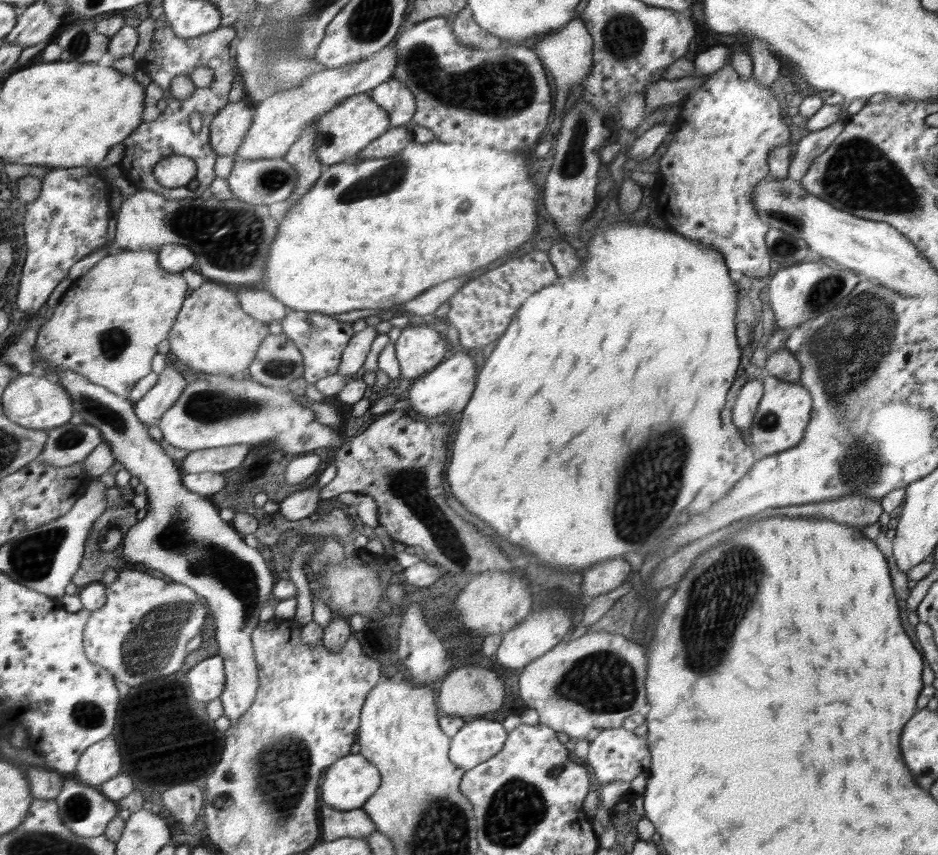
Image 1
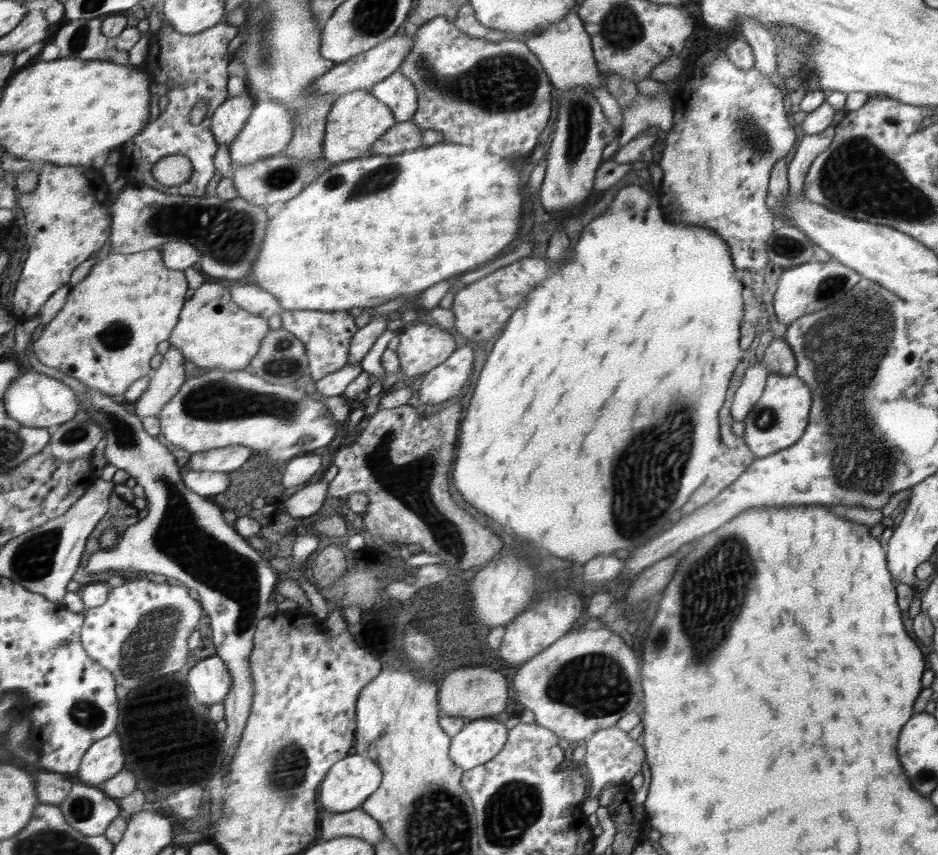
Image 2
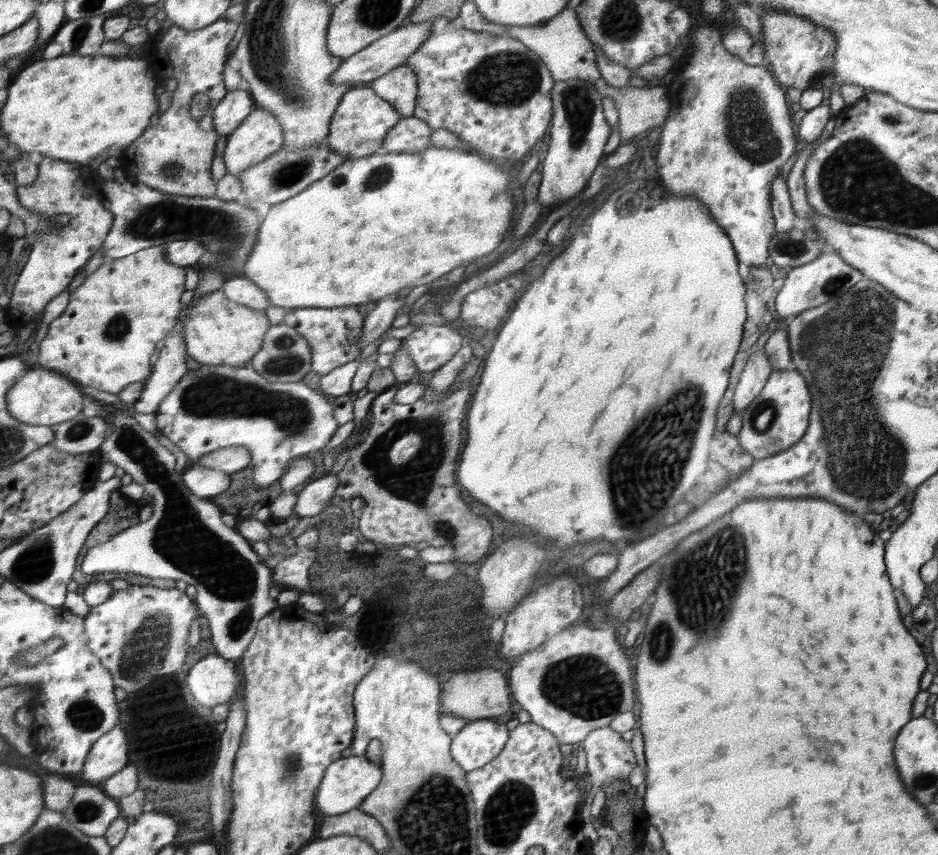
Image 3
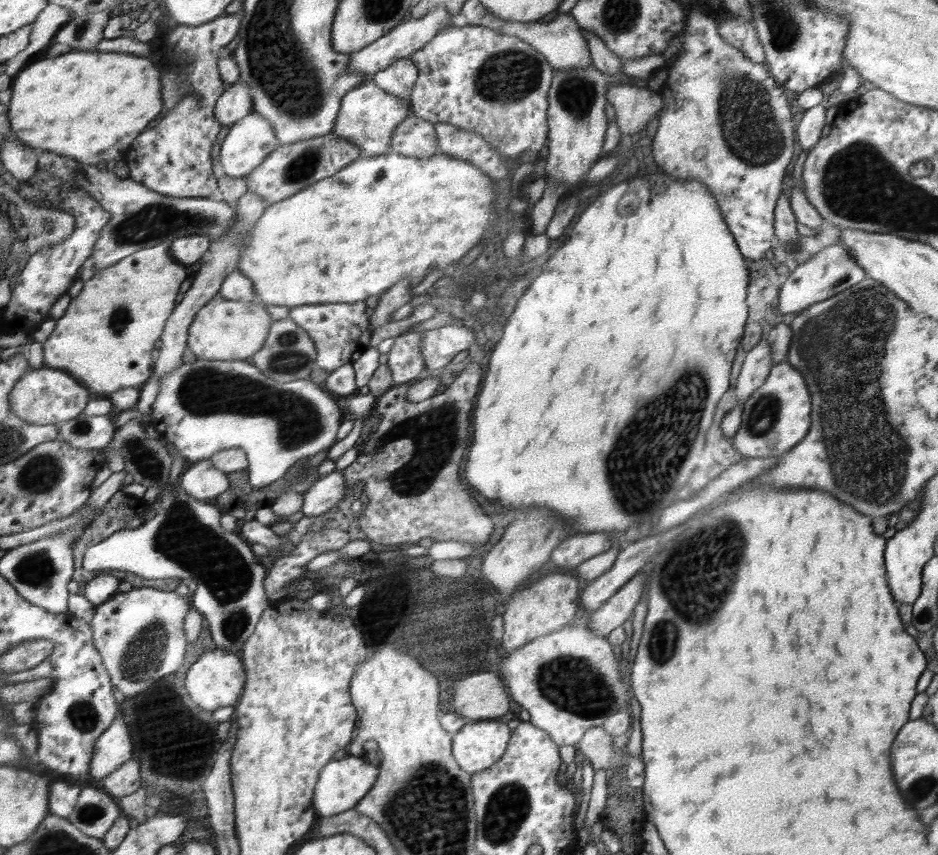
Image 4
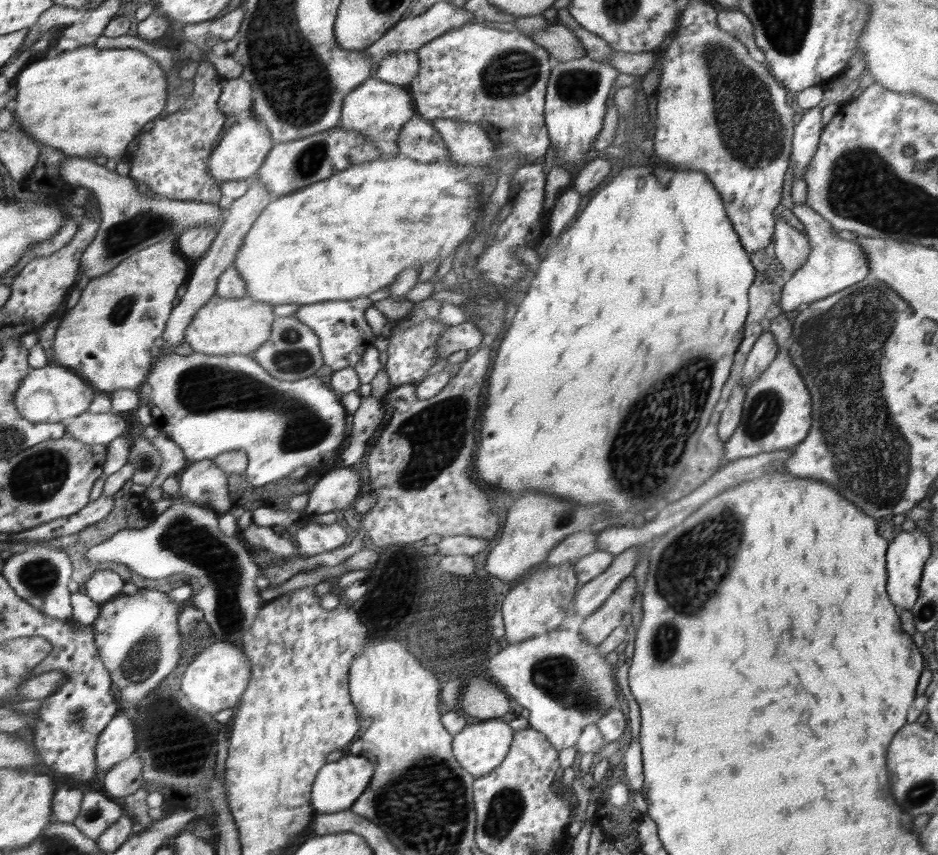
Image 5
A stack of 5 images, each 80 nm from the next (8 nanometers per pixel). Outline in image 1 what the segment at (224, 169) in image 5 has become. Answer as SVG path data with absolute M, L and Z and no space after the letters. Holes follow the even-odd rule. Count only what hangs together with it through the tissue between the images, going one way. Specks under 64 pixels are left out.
M396 44L394 47L386 46L382 51L378 51L364 61L353 62L341 68L325 68L323 71L310 74L297 87L266 97L255 106L252 127L248 129L241 146L238 147L235 159L256 160L284 157L291 146L301 138L310 123L319 121L327 112L337 108L350 96L370 92L382 82L388 81L393 76L397 61Z

